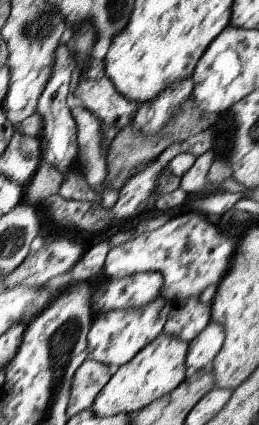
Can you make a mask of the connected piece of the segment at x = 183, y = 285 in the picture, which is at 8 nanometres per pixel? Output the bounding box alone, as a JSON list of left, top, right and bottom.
[101,212,238,302]

